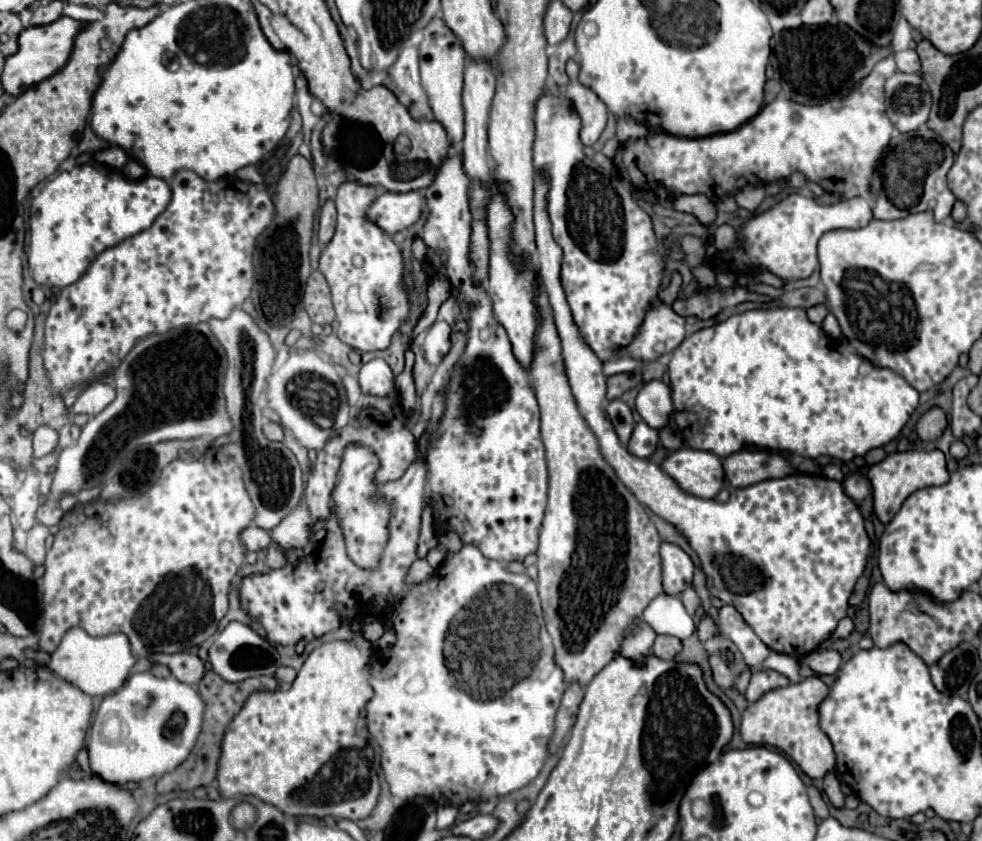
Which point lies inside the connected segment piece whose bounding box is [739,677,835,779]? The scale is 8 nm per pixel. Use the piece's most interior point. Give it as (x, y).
(786, 718)

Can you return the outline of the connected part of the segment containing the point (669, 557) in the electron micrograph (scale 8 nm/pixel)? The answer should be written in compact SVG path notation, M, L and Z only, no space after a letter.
M661 543L663 559L663 589L669 595L681 595L681 591L693 581L695 565L691 557L675 543Z

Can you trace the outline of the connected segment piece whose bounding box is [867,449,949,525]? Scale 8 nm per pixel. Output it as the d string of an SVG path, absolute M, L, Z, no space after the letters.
M911 449L911 451L891 453L881 463L871 465L869 471L867 471L867 479L871 481L871 487L873 487L875 513L877 513L879 521L883 525L887 525L911 493L915 493L919 489L925 489L925 487L931 487L931 485L947 483L949 471L947 471L947 461L945 461L943 451L939 451L939 449L933 449L933 451Z

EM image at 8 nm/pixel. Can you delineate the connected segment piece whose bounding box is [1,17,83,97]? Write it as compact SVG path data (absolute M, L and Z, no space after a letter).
M59 17L51 25L43 25L43 29L35 29L35 27L23 29L19 33L17 53L9 55L3 65L1 83L3 83L5 93L17 97L23 91L27 91L31 87L31 83L35 85L35 83L51 77L53 73L57 73L67 63L67 57L71 55L71 45L73 45L75 33L79 33L81 27L83 27L83 23L79 23L71 17Z

